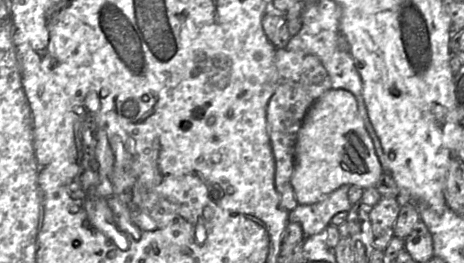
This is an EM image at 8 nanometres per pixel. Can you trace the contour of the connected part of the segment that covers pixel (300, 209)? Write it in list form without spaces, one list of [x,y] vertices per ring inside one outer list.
[[[342,185],[325,199],[310,205],[298,204],[289,212],[289,220],[301,225],[305,237],[324,231],[337,213],[349,212],[352,204],[348,200],[351,185]]]

